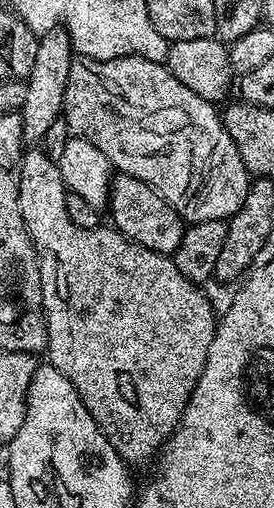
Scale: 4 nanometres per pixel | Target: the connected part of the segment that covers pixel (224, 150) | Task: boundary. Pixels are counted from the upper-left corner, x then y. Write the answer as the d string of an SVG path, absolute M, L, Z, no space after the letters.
M128 54L117 59L91 59L77 56L74 57L71 72L67 76L63 117L69 125L70 131L76 137L86 138L91 144L95 144L95 148L99 148L99 152L103 152L103 156L107 156L109 165L114 171L127 176L135 176L135 180L143 180L143 184L150 186L156 194L163 196L163 200L167 200L167 204L171 204L171 208L175 208L175 212L184 222L192 224L203 220L228 220L232 218L235 212L239 212L239 204L243 204L243 199L247 197L249 191L251 181L249 169L243 164L243 160L239 156L239 148L235 148L235 140L231 140L222 115L217 109L218 107L214 103L197 96L195 92L181 84L171 74L168 66L160 62L152 62L134 54Z

